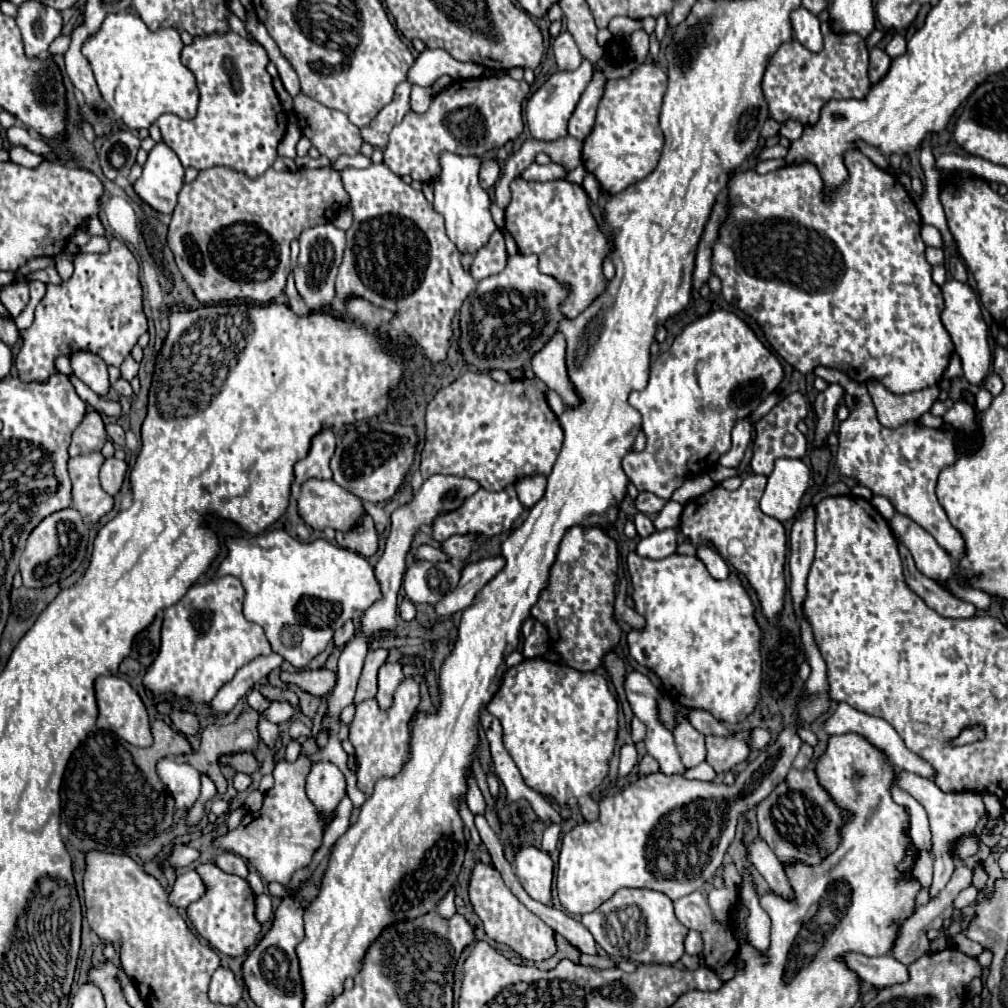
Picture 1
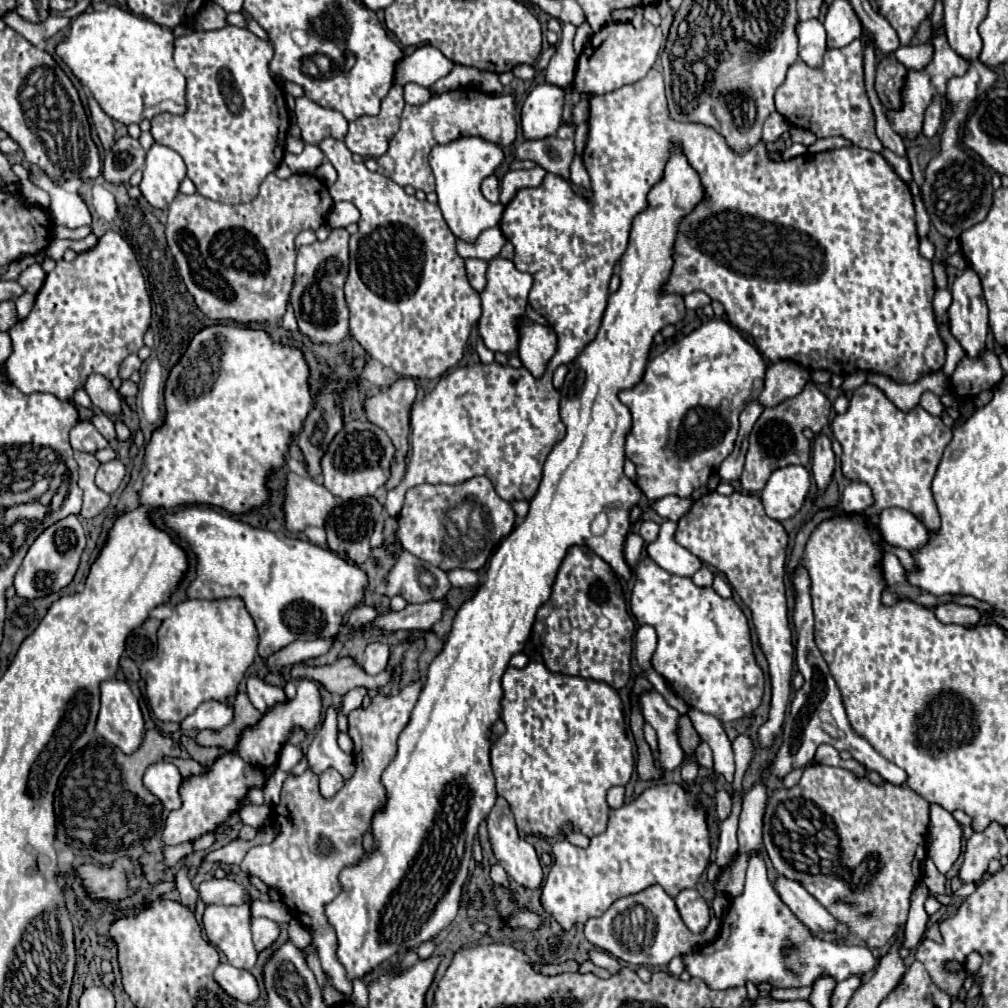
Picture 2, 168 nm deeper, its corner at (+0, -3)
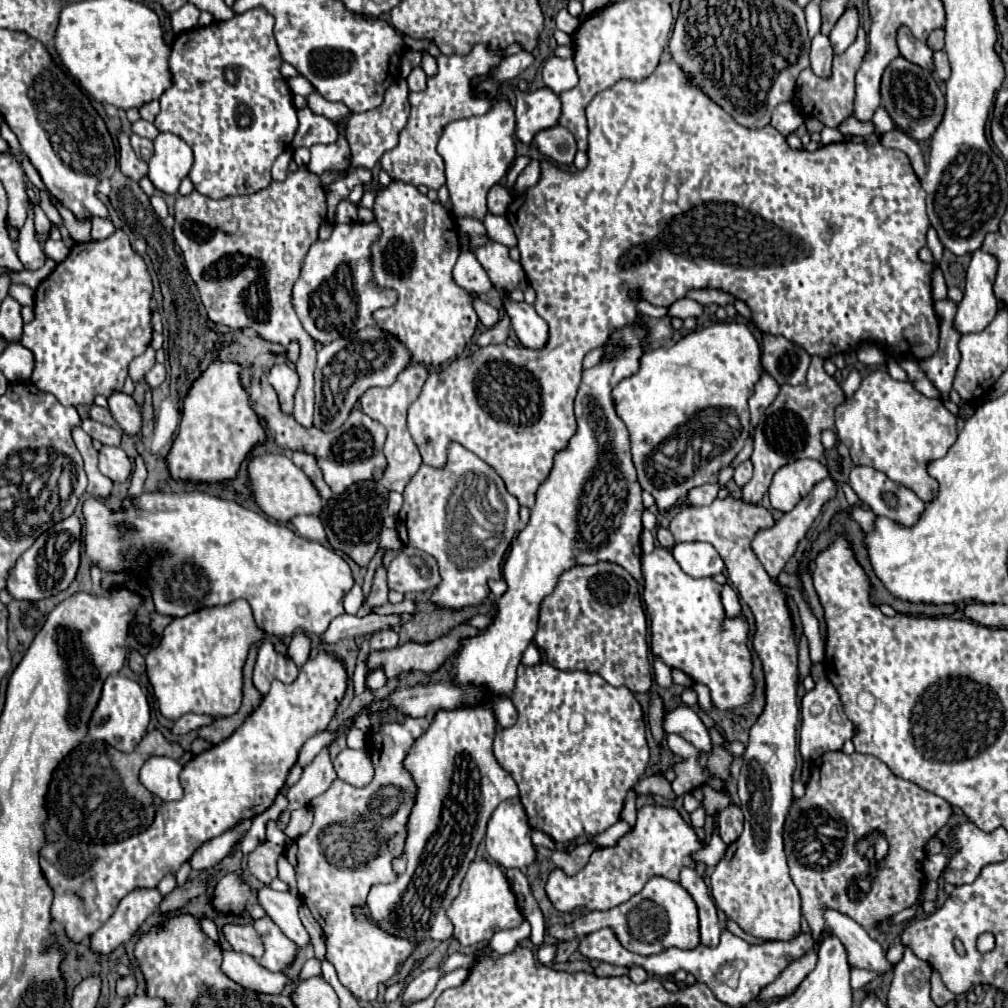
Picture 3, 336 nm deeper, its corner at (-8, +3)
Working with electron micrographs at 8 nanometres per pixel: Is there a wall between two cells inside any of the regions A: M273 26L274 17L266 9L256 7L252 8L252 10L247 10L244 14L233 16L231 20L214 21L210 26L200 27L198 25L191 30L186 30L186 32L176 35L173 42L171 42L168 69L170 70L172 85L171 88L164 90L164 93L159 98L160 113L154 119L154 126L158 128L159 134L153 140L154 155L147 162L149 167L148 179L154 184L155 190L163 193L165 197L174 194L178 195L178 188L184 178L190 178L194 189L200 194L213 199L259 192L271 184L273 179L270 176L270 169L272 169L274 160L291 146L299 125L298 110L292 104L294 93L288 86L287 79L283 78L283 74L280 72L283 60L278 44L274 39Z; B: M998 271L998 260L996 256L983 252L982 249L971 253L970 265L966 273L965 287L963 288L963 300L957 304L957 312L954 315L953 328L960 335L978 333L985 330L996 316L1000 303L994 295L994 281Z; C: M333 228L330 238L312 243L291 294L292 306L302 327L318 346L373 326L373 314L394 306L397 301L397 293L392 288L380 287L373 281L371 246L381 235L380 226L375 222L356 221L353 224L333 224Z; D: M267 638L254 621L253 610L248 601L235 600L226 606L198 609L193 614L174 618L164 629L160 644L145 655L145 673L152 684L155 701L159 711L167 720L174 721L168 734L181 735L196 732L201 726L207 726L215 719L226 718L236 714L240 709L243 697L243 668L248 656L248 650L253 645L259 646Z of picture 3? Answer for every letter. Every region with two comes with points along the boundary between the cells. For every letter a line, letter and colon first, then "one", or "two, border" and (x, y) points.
A: two, border (159, 133), (161, 131), (170, 131), (179, 135), (191, 150), (193, 161), (187, 177)
B: one
C: one
D: two, border (215, 718), (204, 713), (188, 712), (174, 721)

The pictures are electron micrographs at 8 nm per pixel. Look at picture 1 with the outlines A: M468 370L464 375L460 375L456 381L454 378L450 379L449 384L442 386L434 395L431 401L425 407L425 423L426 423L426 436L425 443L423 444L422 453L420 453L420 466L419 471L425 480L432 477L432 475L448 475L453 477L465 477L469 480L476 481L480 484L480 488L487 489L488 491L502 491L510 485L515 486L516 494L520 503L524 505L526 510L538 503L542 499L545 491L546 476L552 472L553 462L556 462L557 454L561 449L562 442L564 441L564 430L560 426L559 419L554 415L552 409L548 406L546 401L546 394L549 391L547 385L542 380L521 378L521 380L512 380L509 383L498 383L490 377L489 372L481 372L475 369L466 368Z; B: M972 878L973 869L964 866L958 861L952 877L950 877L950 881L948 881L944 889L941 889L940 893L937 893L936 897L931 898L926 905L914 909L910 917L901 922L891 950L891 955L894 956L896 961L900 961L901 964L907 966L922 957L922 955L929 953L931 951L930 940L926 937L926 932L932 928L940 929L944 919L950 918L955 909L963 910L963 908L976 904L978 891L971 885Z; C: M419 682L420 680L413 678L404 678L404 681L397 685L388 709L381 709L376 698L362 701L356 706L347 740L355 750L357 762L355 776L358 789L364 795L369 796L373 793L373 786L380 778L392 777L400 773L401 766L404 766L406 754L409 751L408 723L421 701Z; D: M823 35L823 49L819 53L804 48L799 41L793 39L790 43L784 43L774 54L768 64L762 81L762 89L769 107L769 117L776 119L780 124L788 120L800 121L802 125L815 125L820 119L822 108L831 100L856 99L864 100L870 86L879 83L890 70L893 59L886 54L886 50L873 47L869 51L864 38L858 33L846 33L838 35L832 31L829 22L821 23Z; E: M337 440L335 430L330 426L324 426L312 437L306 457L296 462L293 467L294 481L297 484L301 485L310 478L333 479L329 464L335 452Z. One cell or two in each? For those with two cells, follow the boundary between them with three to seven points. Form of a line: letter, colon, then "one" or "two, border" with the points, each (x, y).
A: two, border (545, 477), (541, 474), (531, 474), (520, 478), (515, 485)
B: two, border (970, 886), (964, 888), (954, 898), (951, 903), (955, 908)
C: one
D: two, border (869, 51), (867, 75), (872, 84)
E: one

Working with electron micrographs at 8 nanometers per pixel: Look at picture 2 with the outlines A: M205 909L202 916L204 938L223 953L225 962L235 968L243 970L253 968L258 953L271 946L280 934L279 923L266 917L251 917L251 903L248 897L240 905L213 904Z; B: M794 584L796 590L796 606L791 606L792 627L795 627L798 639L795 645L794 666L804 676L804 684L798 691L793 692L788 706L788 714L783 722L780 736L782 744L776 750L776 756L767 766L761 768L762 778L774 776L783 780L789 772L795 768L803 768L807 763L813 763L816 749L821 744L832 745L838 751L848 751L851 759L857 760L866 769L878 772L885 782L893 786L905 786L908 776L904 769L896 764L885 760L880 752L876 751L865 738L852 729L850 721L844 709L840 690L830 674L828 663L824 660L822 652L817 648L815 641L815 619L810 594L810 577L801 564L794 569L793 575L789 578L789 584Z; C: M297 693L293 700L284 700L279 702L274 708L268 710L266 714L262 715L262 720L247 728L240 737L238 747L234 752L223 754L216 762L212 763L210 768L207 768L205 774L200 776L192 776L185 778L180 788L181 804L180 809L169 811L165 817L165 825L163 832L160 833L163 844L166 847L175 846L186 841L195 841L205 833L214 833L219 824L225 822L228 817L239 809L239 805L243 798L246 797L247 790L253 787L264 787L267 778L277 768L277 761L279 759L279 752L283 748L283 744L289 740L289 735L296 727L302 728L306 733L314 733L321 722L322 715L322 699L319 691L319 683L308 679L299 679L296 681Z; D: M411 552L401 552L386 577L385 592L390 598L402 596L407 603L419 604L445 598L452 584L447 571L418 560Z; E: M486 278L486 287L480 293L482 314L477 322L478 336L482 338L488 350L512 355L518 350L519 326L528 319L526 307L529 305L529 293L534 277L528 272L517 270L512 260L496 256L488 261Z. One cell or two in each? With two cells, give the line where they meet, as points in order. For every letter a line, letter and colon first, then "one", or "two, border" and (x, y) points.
A: two, border (251, 917), (251, 936), (253, 946), (258, 952)
B: one
C: one
D: one
E: one

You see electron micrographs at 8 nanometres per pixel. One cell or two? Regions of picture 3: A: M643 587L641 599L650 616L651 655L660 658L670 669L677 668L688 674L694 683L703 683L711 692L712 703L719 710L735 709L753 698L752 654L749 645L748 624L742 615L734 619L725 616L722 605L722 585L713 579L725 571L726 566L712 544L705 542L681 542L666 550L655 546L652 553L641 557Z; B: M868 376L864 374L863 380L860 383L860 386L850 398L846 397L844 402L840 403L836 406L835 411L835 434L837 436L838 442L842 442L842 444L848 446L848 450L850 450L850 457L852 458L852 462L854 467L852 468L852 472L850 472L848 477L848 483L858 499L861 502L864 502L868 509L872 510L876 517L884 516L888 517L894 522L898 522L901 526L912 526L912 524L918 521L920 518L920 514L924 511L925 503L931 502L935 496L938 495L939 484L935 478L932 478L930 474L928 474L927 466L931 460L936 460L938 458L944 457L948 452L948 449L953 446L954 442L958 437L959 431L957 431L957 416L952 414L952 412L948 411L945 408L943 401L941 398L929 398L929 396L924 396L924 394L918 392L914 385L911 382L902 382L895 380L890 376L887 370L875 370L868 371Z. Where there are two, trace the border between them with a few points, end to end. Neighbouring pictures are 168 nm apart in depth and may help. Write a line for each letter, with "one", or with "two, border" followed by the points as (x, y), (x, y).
A: two, border (671, 551), (670, 553), (675, 561), (689, 575), (697, 578), (708, 576), (712, 578)
B: two, border (855, 465), (869, 465), (883, 471), (894, 481), (909, 488), (924, 503)

